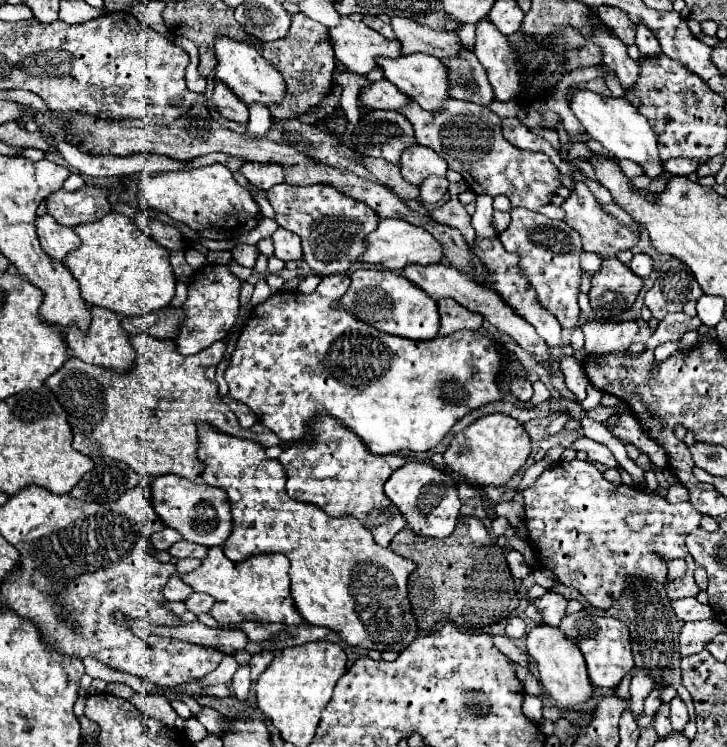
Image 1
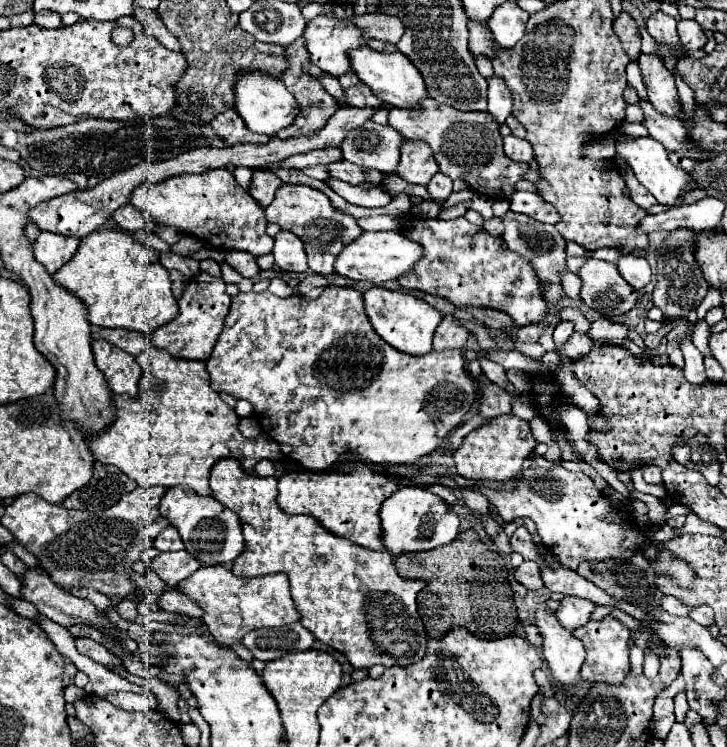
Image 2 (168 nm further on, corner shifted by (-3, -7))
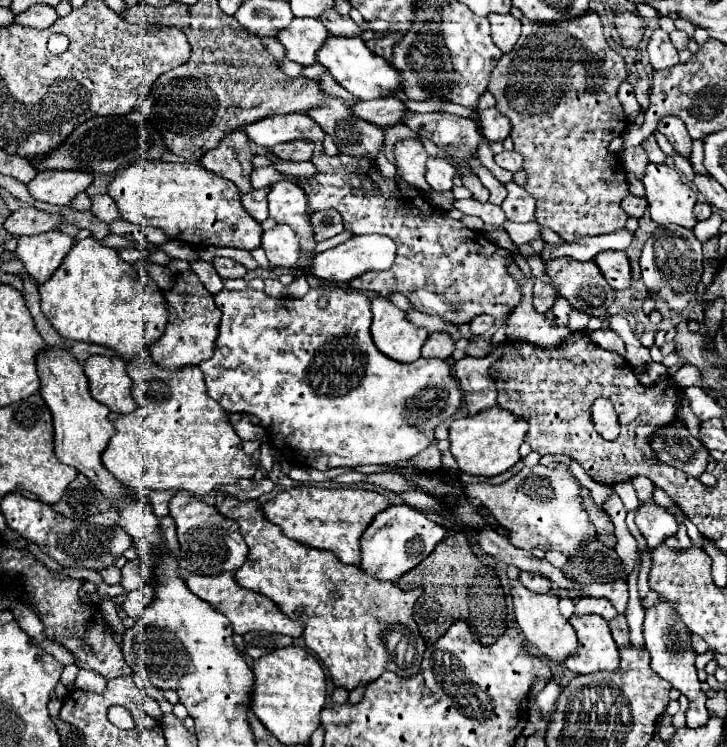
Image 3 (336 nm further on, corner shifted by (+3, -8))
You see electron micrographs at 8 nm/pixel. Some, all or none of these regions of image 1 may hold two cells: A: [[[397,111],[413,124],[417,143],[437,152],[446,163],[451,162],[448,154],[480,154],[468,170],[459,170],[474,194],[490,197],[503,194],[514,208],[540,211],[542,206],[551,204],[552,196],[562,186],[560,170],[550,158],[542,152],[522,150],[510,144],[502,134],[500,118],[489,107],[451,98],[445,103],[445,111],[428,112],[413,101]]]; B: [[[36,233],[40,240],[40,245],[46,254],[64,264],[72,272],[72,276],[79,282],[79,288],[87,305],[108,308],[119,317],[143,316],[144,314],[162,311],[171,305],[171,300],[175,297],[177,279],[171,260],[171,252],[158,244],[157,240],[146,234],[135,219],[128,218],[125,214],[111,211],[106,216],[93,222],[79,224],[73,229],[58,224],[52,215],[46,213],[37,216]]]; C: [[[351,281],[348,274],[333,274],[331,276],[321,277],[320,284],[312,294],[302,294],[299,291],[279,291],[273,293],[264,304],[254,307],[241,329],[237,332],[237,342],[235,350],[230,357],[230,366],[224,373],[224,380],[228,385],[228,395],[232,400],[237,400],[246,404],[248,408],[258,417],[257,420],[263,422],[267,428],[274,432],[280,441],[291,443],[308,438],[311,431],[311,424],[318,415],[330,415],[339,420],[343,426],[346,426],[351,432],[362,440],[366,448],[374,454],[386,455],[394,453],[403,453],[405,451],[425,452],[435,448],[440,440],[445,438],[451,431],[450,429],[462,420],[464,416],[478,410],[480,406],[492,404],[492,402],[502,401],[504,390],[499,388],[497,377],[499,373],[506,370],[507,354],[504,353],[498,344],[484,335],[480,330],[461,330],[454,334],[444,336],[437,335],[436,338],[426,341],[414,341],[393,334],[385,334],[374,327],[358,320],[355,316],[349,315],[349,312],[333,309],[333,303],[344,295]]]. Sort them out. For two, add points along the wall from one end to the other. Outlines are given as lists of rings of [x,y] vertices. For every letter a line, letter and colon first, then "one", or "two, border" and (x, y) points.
A: one
B: two, border (73, 229), (80, 243), (63, 260)
C: one

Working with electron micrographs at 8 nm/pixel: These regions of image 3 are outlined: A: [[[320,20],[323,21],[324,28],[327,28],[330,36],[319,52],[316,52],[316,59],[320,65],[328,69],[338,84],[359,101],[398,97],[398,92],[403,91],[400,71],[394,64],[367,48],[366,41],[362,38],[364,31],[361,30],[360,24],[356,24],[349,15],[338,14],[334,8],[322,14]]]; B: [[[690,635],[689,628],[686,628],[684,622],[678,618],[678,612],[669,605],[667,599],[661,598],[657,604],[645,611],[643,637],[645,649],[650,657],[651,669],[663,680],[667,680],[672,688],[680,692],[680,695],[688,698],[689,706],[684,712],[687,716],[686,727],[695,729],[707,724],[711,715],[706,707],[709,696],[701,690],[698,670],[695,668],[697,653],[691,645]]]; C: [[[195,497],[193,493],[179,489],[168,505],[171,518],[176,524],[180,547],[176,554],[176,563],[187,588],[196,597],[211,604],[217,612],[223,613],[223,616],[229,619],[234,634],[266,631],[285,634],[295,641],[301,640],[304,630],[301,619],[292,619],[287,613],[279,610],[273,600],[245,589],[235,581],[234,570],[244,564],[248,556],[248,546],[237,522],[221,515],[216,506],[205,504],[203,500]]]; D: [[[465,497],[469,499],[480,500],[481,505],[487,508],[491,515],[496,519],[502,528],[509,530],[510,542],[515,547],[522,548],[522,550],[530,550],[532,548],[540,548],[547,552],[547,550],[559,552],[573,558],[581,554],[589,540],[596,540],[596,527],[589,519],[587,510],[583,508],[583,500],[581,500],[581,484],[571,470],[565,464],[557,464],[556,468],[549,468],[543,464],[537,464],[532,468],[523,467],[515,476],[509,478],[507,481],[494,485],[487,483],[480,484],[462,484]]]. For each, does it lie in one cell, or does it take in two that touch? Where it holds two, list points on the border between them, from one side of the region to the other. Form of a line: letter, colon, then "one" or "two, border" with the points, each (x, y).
A: two, border (330, 35), (346, 37), (361, 37)
B: one
C: two, border (179, 568), (202, 575), (215, 575), (228, 570), (232, 572)
D: one

